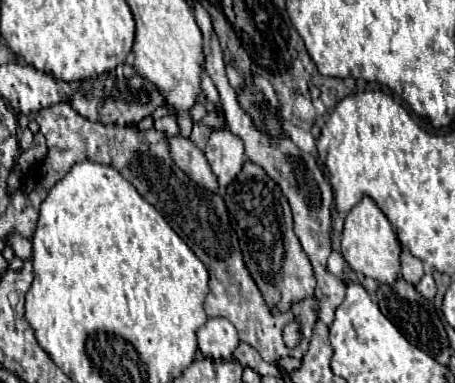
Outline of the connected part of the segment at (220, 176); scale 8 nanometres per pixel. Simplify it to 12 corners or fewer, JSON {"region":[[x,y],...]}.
{"region":[[228,129],[212,131],[204,155],[224,195],[240,173],[244,143]]}

